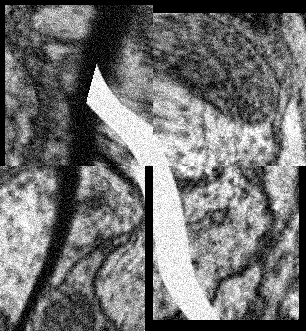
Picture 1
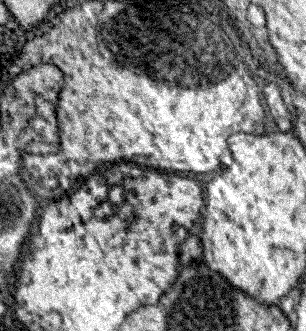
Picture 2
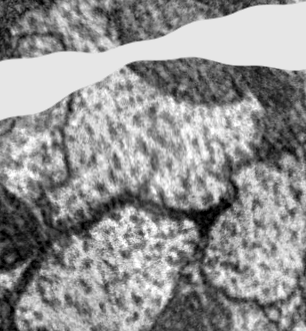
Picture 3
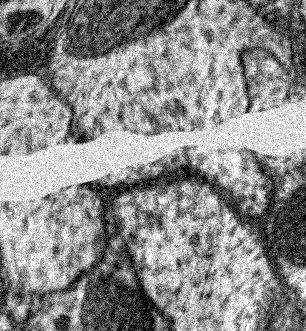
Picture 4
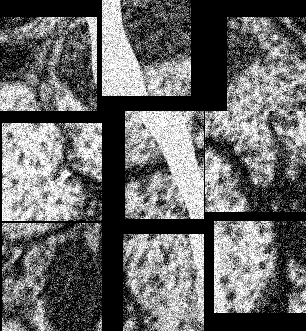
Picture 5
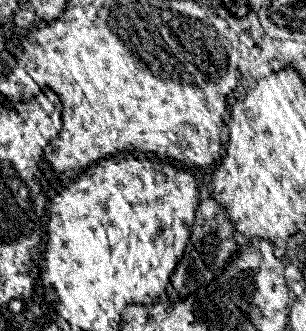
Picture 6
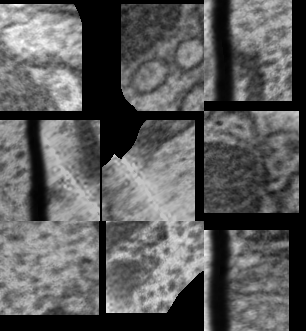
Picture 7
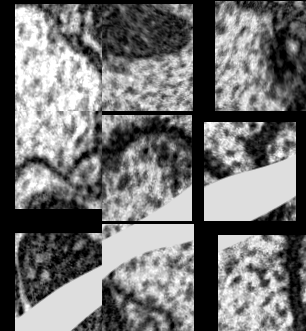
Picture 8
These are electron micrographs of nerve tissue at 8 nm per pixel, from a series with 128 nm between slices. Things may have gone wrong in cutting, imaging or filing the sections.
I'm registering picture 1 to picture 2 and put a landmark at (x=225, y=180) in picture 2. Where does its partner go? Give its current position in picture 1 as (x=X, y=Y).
(x=195, y=191)

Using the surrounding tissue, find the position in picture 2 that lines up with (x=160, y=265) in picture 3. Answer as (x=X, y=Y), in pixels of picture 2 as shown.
(x=162, y=227)

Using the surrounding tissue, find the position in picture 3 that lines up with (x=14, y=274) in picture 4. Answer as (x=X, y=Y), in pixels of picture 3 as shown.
(x=292, y=271)

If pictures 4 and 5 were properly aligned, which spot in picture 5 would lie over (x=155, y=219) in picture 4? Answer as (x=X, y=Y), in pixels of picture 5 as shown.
(x=155, y=196)

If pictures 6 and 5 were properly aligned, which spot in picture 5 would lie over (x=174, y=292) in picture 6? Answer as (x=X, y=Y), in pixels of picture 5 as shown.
(x=93, y=294)

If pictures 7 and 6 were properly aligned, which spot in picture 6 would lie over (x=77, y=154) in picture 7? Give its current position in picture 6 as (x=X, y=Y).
(x=70, y=187)

